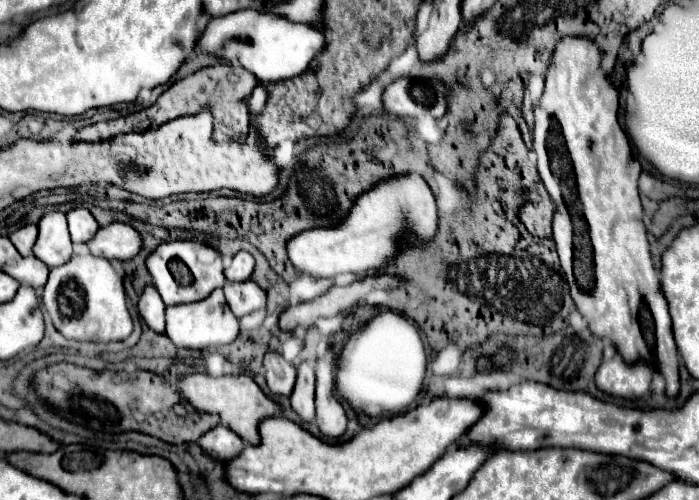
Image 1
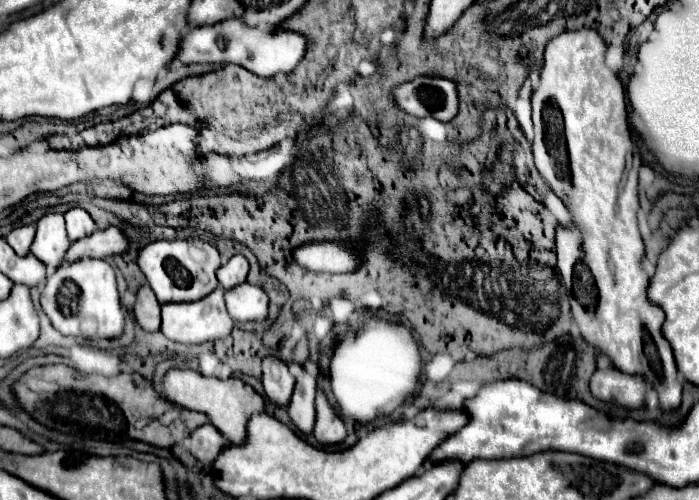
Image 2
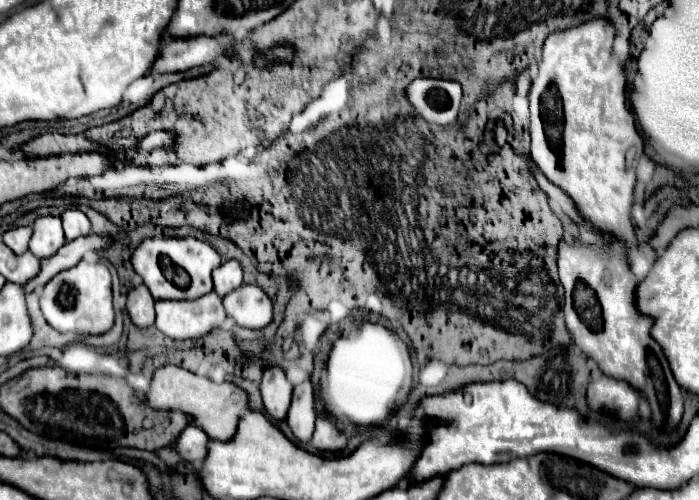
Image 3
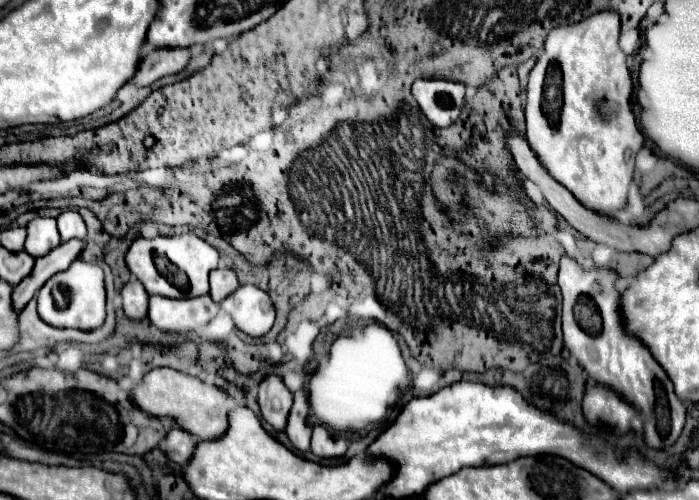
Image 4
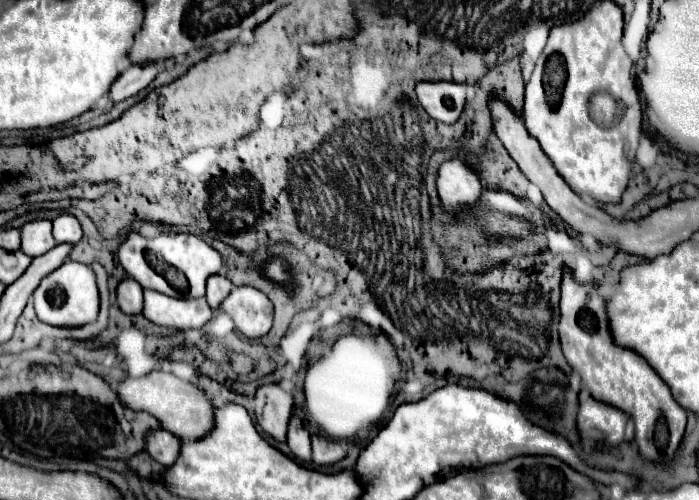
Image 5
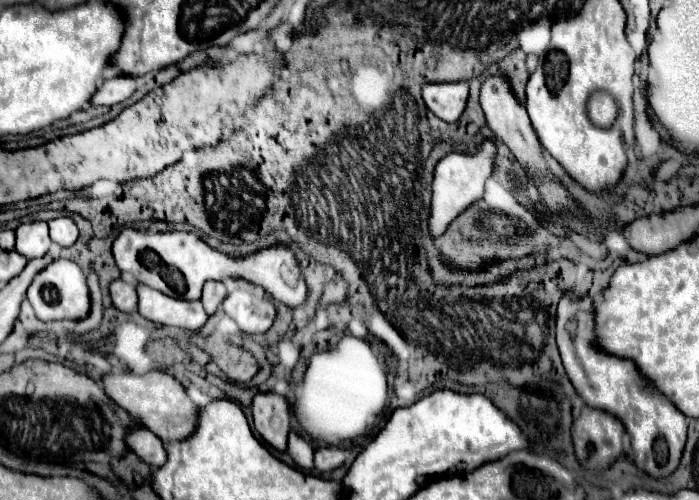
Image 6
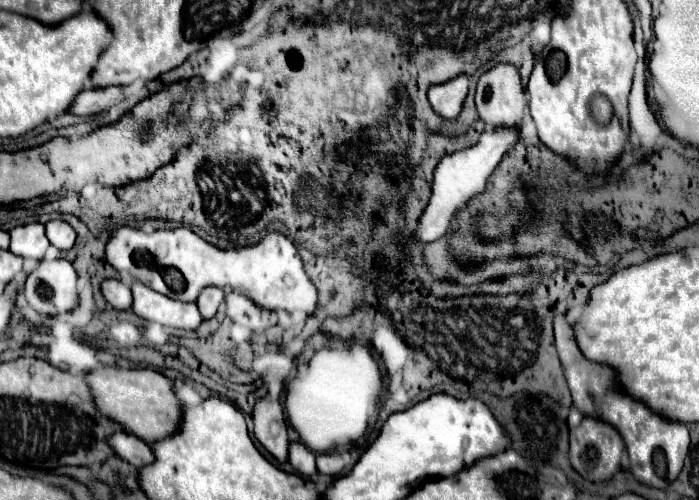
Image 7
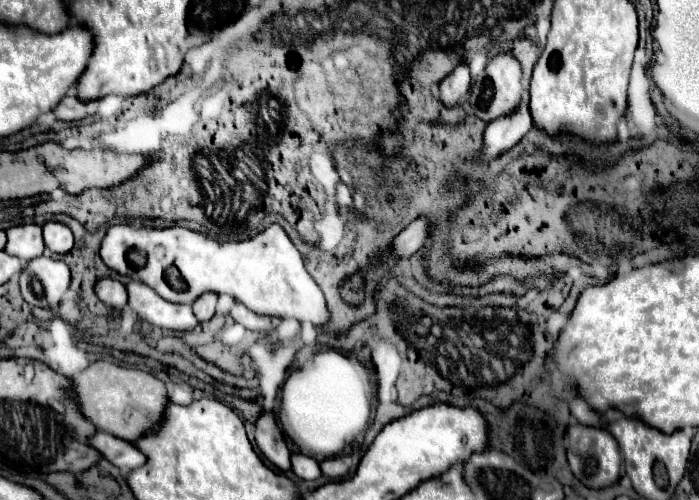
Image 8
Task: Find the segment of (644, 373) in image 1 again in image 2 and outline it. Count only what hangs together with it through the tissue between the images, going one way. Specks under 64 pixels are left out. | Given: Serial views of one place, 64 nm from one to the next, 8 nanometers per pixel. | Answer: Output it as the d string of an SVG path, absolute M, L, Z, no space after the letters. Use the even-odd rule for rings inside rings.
M610 364L592 374L590 390L600 400L612 400L626 408L638 408L644 400L646 380L644 376L618 372L618 368Z

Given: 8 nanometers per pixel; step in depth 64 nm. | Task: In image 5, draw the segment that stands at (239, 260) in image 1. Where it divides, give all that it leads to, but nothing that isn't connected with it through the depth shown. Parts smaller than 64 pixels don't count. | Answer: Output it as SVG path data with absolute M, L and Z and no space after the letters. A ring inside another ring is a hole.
M216 274L208 278L206 284L206 300L212 308L218 308L222 304L222 300L232 292L234 284L224 276L224 274Z

